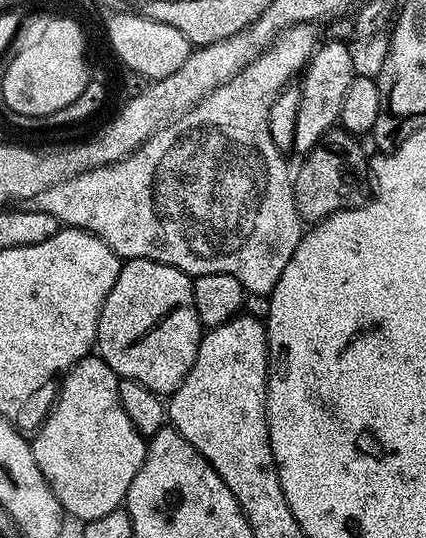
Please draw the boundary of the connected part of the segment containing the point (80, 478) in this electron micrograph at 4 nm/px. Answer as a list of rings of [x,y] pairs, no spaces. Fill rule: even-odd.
[[[84,355],[82,360],[75,361],[72,368],[66,369],[57,399],[41,427],[34,433],[36,436],[33,436],[31,449],[43,477],[54,488],[66,515],[76,516],[79,522],[105,518],[105,514],[120,511],[126,501],[129,486],[133,486],[133,478],[137,478],[137,470],[141,470],[145,462],[147,440],[135,427],[129,414],[125,414],[125,406],[121,406],[120,379],[102,356]]]

